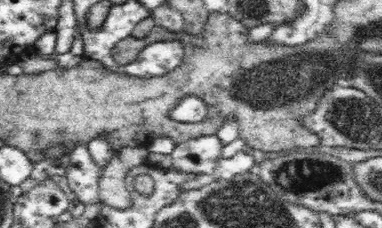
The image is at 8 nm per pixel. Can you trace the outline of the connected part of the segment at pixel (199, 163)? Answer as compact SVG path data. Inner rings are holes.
M201 135L197 138L177 143L173 151L171 170L179 170L190 176L206 176L213 174L215 165L221 159L223 145L217 135Z

